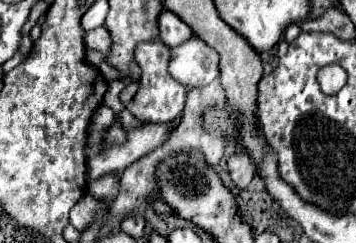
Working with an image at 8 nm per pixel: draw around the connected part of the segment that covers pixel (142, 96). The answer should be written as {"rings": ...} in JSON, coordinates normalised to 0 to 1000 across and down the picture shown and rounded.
{"rings":[[[404,173],[382,189],[382,255],[399,280],[399,321],[393,321],[393,362],[371,420],[354,436],[393,502],[410,494],[489,494],[511,469],[517,420],[522,420],[522,370],[511,346],[500,346],[478,305],[472,305],[472,247],[478,247],[478,198],[449,173]]]}

